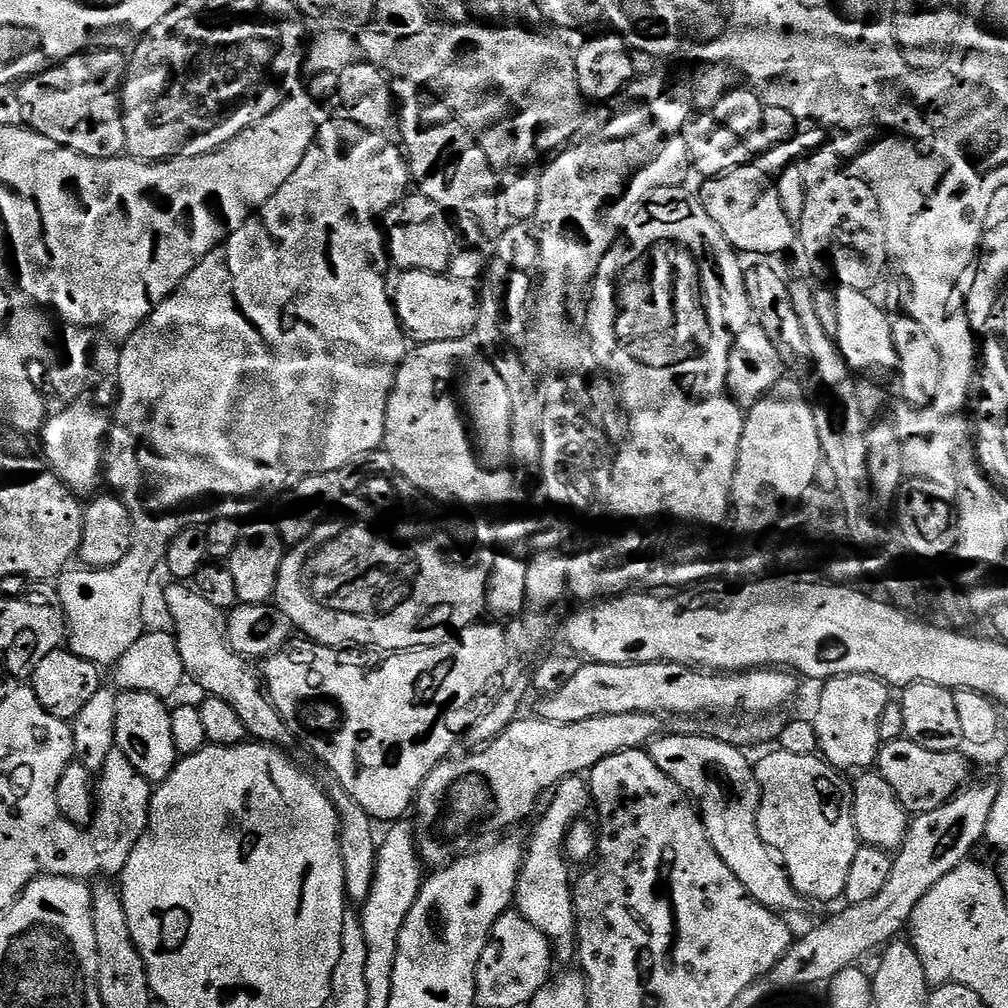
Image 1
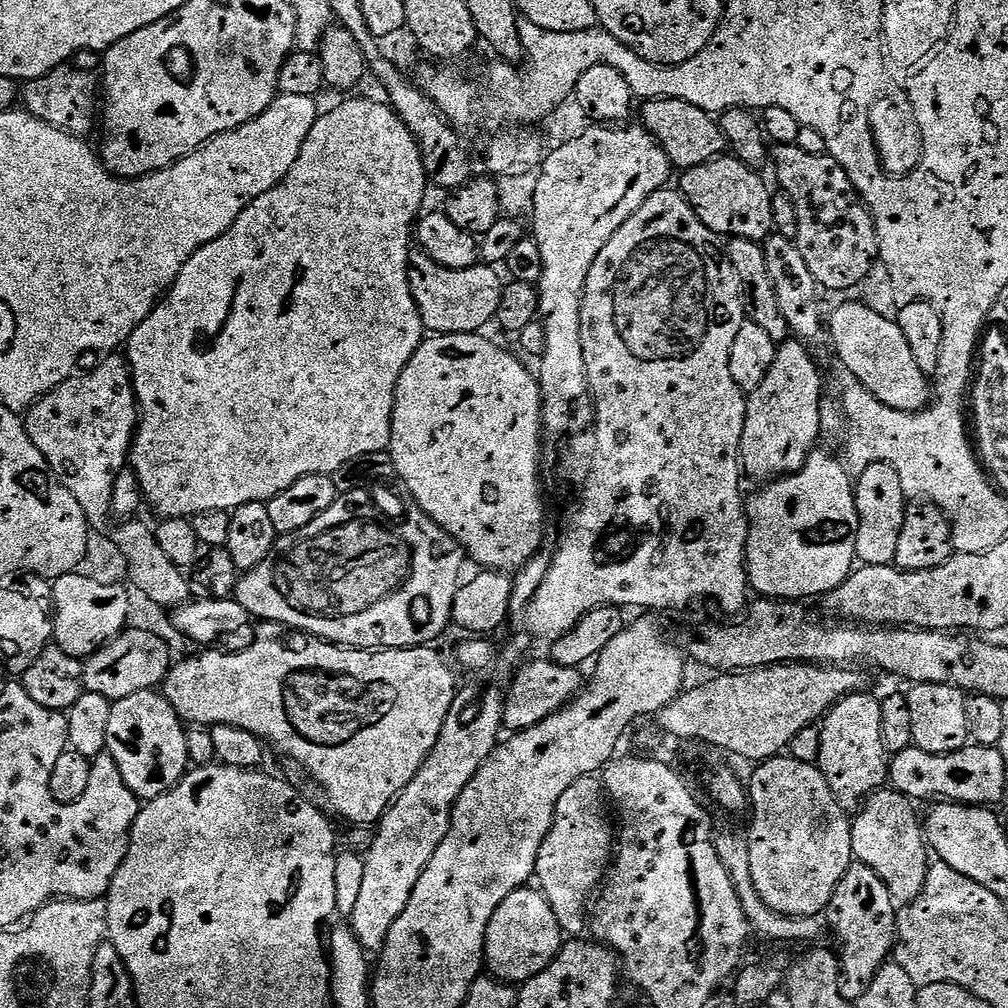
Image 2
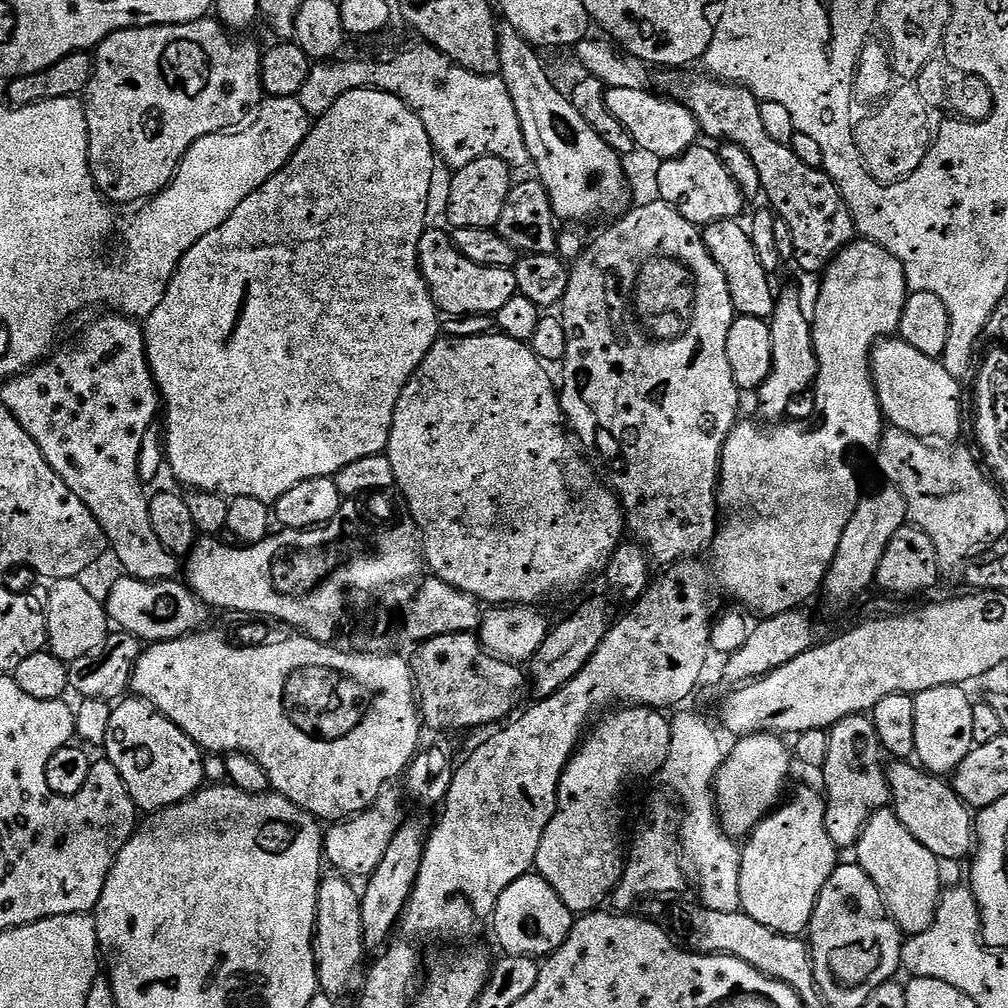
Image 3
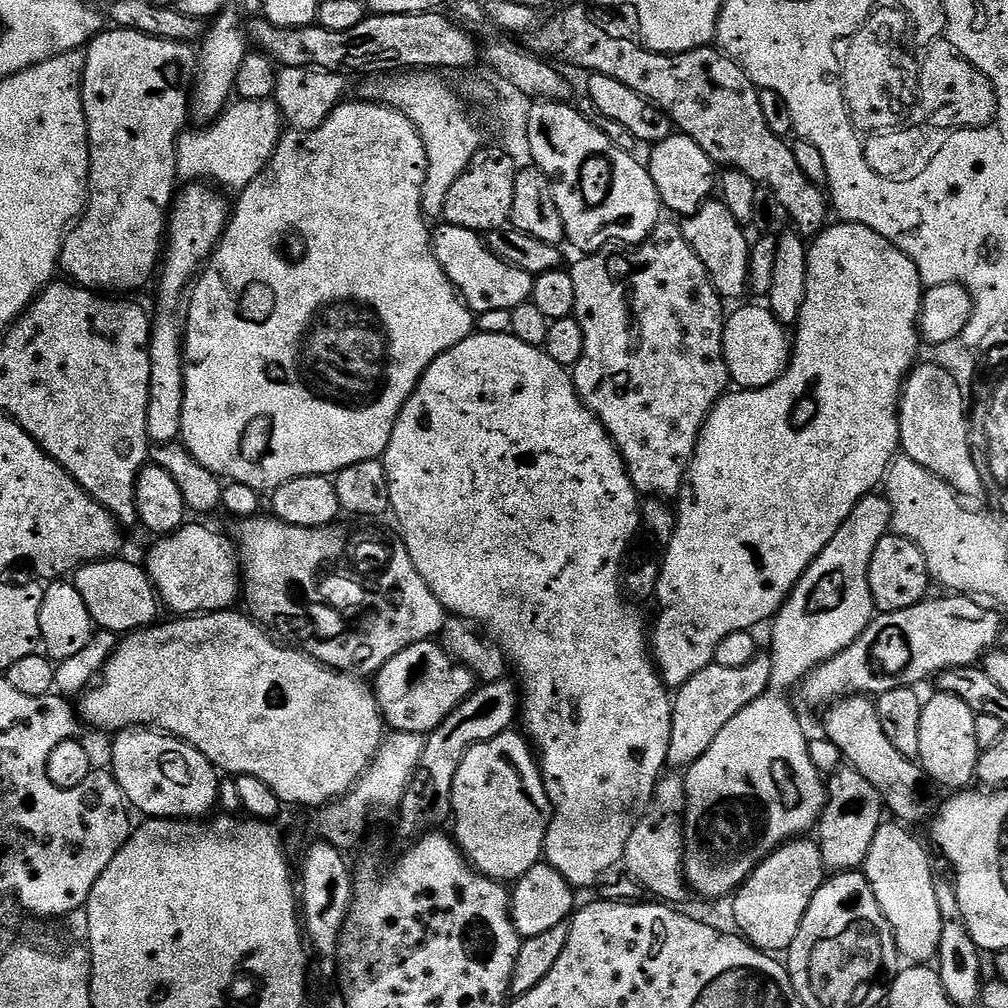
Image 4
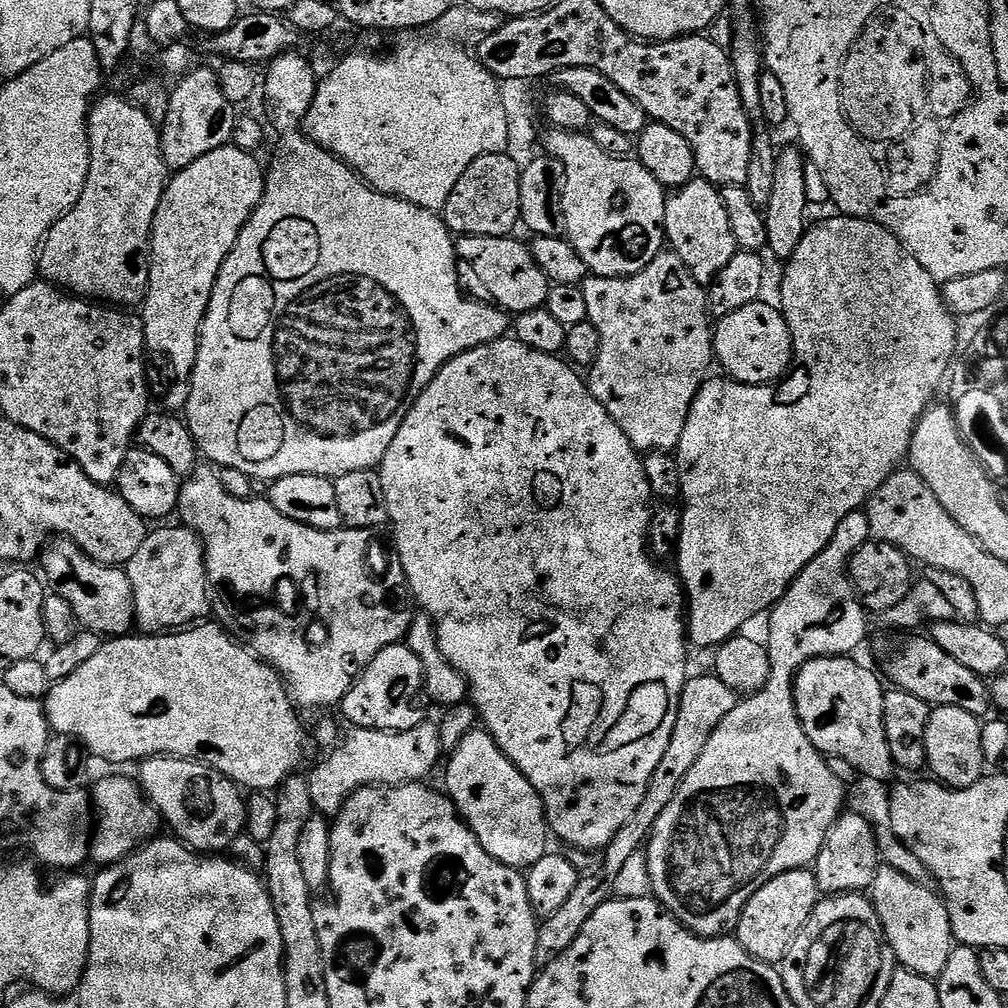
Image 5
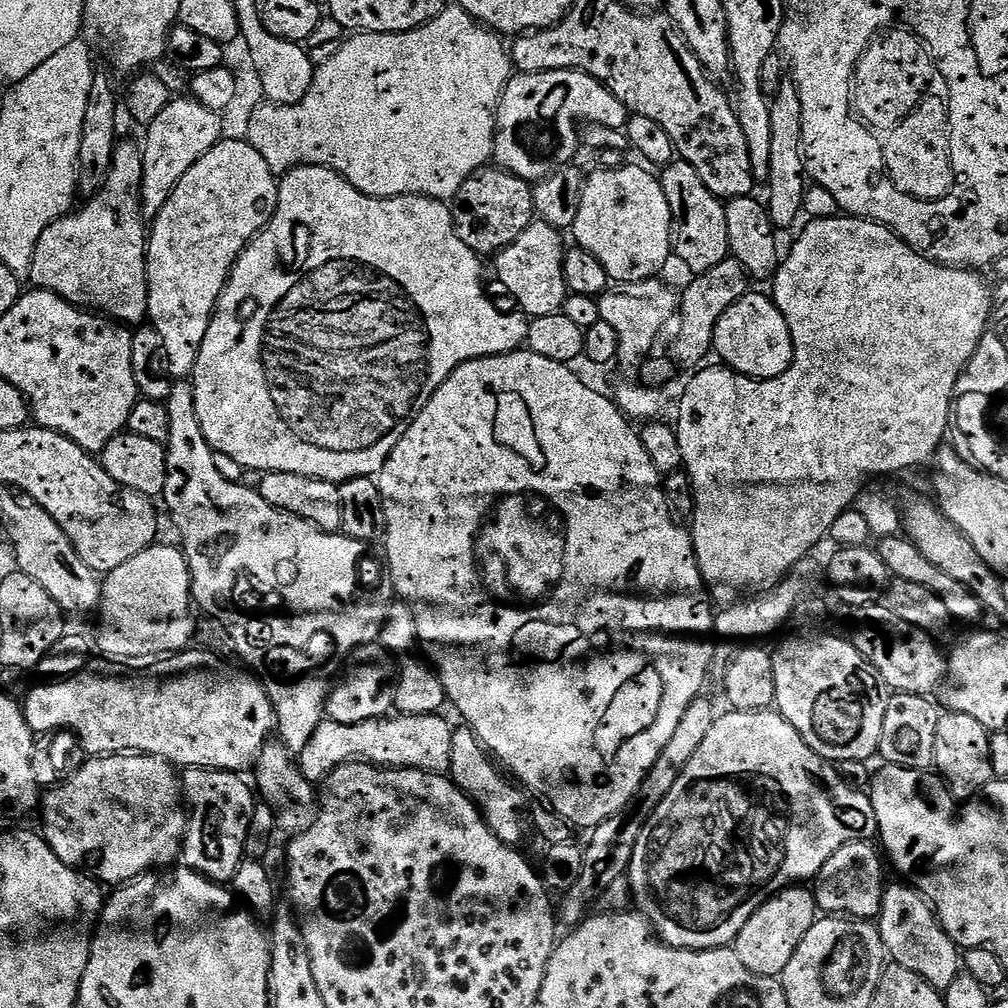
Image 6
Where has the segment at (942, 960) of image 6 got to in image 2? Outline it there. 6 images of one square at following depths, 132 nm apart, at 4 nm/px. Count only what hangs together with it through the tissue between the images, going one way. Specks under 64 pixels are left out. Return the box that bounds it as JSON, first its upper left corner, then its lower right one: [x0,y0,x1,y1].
[852,786,930,906]

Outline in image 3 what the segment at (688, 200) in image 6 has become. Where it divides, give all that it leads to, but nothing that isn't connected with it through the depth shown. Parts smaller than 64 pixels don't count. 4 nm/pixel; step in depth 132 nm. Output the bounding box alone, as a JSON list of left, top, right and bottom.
[703,219,777,319]

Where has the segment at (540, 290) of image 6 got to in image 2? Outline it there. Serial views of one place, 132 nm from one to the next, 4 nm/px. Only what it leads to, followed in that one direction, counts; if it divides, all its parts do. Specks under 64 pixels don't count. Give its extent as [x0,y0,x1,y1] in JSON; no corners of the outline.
[408,255,504,334]

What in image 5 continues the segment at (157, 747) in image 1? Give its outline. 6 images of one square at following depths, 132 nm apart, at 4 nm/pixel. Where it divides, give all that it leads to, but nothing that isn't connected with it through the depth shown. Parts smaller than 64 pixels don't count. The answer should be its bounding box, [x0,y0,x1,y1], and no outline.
[138,756,246,854]

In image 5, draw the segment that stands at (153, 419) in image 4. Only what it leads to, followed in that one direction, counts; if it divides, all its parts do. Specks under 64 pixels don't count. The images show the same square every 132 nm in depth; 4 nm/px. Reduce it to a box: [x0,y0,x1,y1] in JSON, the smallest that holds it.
[142,142,265,414]

